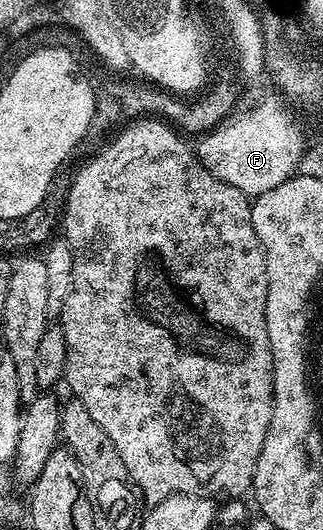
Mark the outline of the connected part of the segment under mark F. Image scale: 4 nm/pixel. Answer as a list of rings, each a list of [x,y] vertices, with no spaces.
[[[264,99],[257,107],[252,105],[233,114],[202,137],[200,156],[204,168],[218,181],[226,181],[226,185],[249,197],[278,189],[282,181],[291,179],[297,174],[306,150],[304,135],[296,124],[297,116],[276,99]]]

